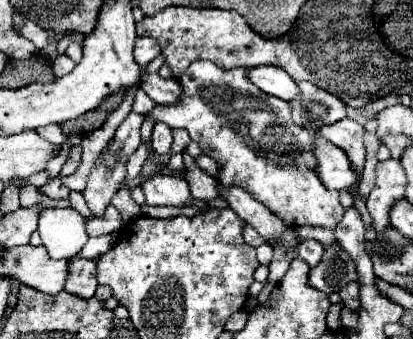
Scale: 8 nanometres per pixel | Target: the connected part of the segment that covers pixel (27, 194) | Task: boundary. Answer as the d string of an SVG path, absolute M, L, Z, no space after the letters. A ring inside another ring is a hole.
M24 186L20 190L20 204L24 208L38 208L38 212L42 212L44 208L70 207L68 199L53 200L44 194L40 194L40 190L36 190L34 186Z

